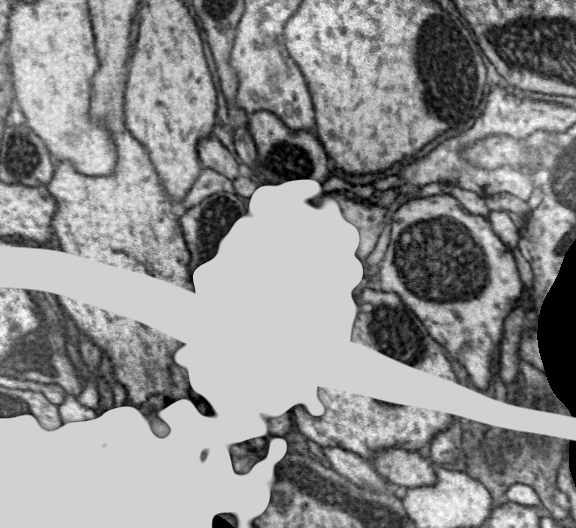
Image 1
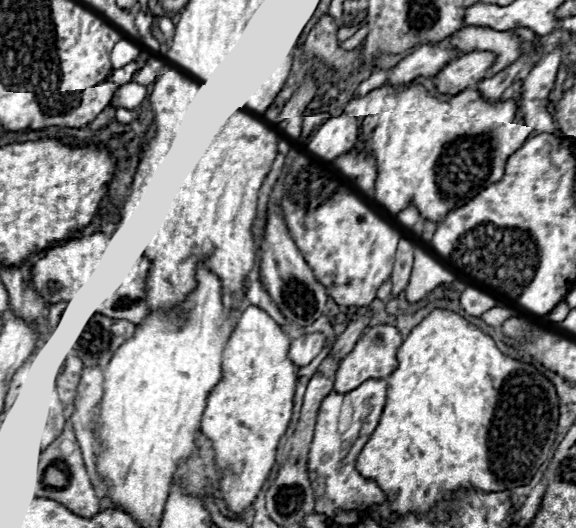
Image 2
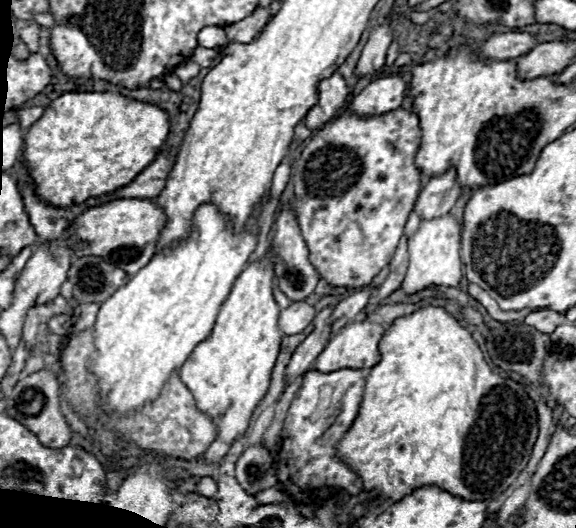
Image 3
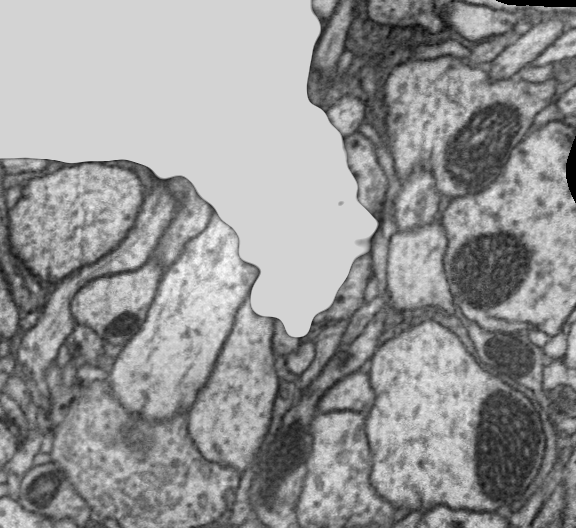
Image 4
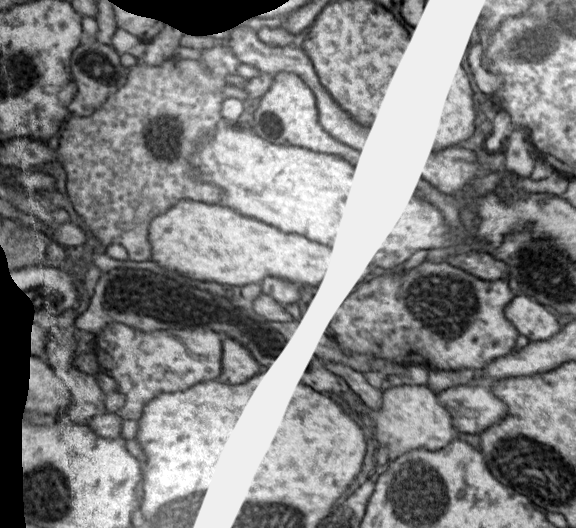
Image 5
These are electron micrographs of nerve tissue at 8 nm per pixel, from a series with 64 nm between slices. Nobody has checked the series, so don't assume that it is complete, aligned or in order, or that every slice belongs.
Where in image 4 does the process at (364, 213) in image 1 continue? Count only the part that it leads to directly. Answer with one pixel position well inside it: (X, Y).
(416, 260)

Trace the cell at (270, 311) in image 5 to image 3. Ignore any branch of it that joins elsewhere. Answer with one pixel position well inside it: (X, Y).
(295, 319)

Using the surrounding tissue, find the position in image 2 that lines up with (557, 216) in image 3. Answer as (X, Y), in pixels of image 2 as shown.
(533, 221)

